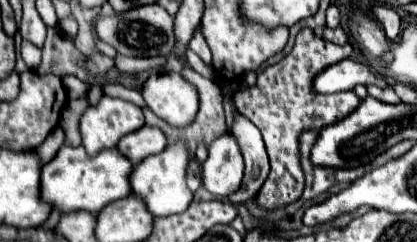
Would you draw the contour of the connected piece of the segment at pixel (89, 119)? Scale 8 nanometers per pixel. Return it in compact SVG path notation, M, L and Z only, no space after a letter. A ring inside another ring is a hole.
M104 95L98 105L88 107L80 119L82 145L88 155L96 155L100 149L116 147L120 137L140 129L144 125L144 113L130 101Z

